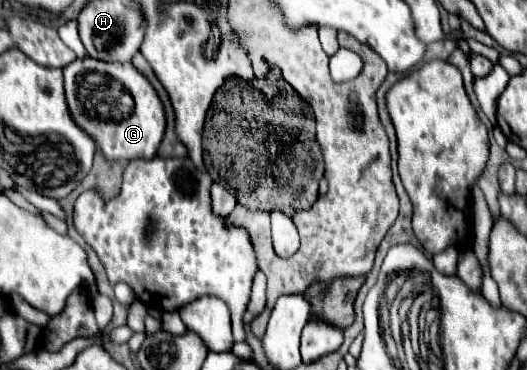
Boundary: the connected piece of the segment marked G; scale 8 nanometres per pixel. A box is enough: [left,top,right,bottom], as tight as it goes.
[63,56,167,164]

